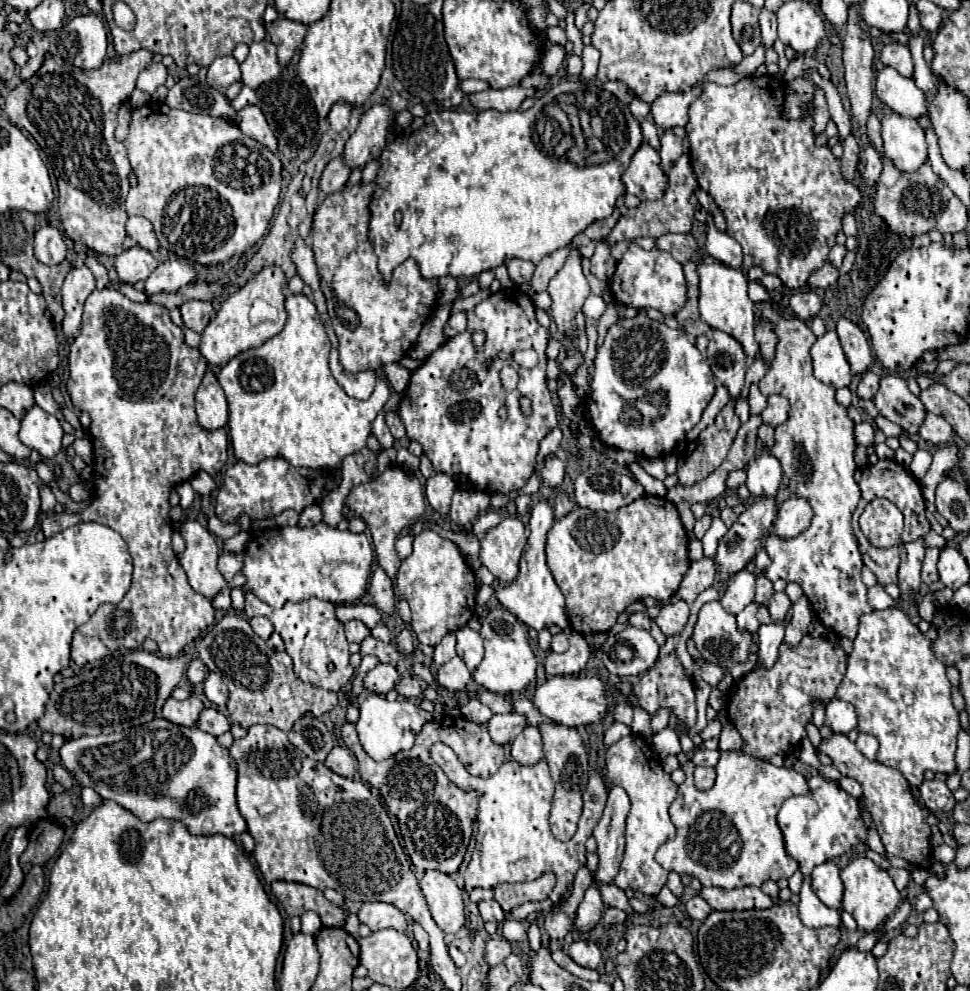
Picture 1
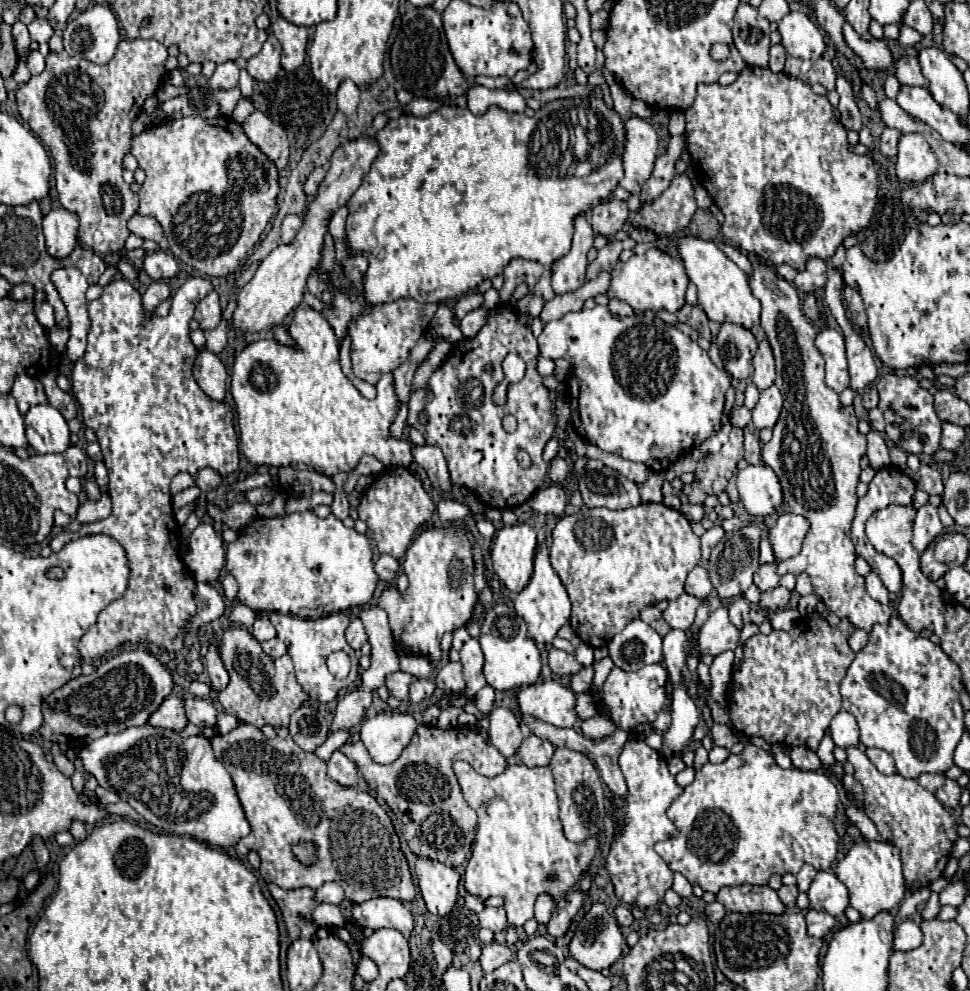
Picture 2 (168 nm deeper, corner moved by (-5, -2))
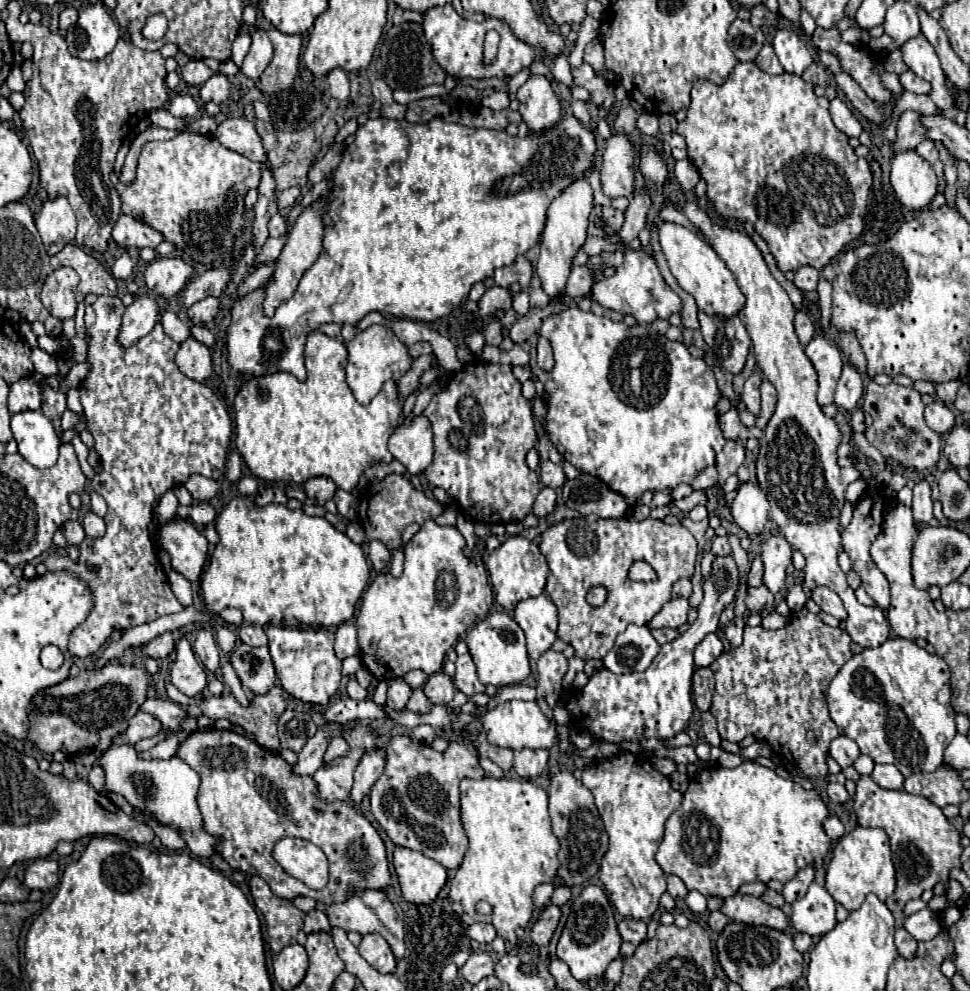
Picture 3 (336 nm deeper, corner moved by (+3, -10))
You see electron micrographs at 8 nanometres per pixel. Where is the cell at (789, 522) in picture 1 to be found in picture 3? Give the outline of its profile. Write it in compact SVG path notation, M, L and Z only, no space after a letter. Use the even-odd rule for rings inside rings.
M771 536L763 544L761 558L763 558L763 564L765 564L763 584L769 590L781 590L785 586L787 564L791 564L791 546L789 546L789 542L783 536Z

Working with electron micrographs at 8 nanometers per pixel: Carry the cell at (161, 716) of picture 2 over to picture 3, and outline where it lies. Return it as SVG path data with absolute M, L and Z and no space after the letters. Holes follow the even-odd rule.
M137 712L133 716L133 720L129 720L125 732L121 732L121 736L113 736L113 744L135 744L143 738L151 738L155 734L161 732L161 724L145 712Z

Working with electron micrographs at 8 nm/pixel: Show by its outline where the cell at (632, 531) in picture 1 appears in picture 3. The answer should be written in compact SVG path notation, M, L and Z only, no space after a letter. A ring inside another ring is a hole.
M577 516L553 524L541 534L541 554L549 562L549 578L545 596L557 606L559 628L557 636L575 648L575 656L583 660L605 658L613 648L615 636L627 628L627 624L647 624L665 602L671 600L671 586L679 578L691 578L697 560L697 542L681 524L663 524L661 520L603 520ZM635 560L647 560L657 572L655 582L633 582L627 576L629 566ZM593 586L605 586L609 590L607 602L601 608L587 604L585 594Z

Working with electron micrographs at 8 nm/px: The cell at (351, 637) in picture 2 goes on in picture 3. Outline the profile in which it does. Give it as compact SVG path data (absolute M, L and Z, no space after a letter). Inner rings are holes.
M345 622L335 632L335 652L337 658L343 660L347 656L359 654L359 640L357 640L357 628L353 622Z

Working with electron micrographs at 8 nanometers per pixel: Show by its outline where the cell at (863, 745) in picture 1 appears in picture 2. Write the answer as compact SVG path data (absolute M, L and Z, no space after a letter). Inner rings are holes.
M867 748L865 756L875 764L875 768L879 772L883 772L883 774L893 774L895 772L895 762L885 750L881 750L881 748Z

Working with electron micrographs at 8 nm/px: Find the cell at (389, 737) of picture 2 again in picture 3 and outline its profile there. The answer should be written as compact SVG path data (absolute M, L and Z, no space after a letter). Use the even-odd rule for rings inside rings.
M383 750L363 754L363 758L355 770L355 784L351 790L351 802L361 804L361 800L369 794L371 786L383 774L383 770L385 770L385 752Z

